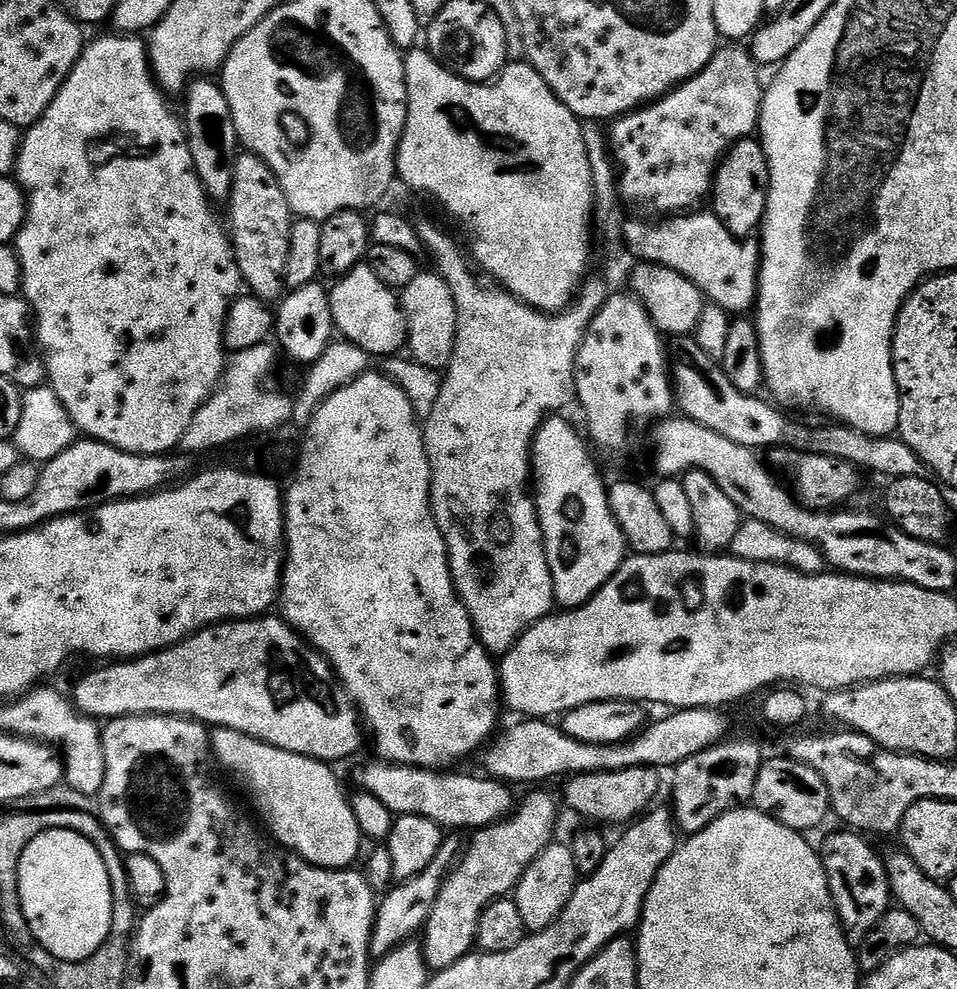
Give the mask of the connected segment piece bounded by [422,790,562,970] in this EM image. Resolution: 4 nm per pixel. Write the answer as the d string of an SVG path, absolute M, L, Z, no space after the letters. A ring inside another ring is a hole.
M544 790L529 791L532 793L521 804L519 801L518 807L507 818L471 833L472 841L469 844L467 841L458 863L445 876L442 890L438 890L438 900L422 929L424 960L429 969L454 966L454 962L473 951L478 922L484 911L494 901L515 893L524 871L553 843L556 815L562 808L557 797L555 800L550 793L540 791Z

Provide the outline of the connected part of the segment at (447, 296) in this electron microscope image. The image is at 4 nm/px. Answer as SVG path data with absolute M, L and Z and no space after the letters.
M434 270L417 271L414 282L406 286L399 293L400 306L404 309L404 317L408 323L408 343L406 345L411 359L417 360L422 366L430 366L437 370L447 369L448 363L452 360L454 346L456 345L456 327L458 326L458 310L454 306L454 294L450 286Z

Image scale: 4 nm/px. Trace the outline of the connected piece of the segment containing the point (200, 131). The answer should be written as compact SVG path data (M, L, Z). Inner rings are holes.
M200 78L195 81L183 93L184 112L182 108L182 119L184 127L188 133L188 149L190 158L194 158L194 170L206 190L209 200L213 202L226 202L232 197L232 187L234 186L234 166L236 157L241 151L242 145L238 138L238 130L234 126L234 118L230 114L230 102L226 102L226 94L219 83L216 84L212 78Z

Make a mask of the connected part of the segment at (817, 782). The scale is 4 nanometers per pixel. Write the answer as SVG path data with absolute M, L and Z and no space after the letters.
M787 756L769 757L760 765L751 801L757 811L766 813L787 828L799 832L807 832L806 830L820 825L824 818L829 816L831 809L829 792L821 775L812 767L791 760Z

